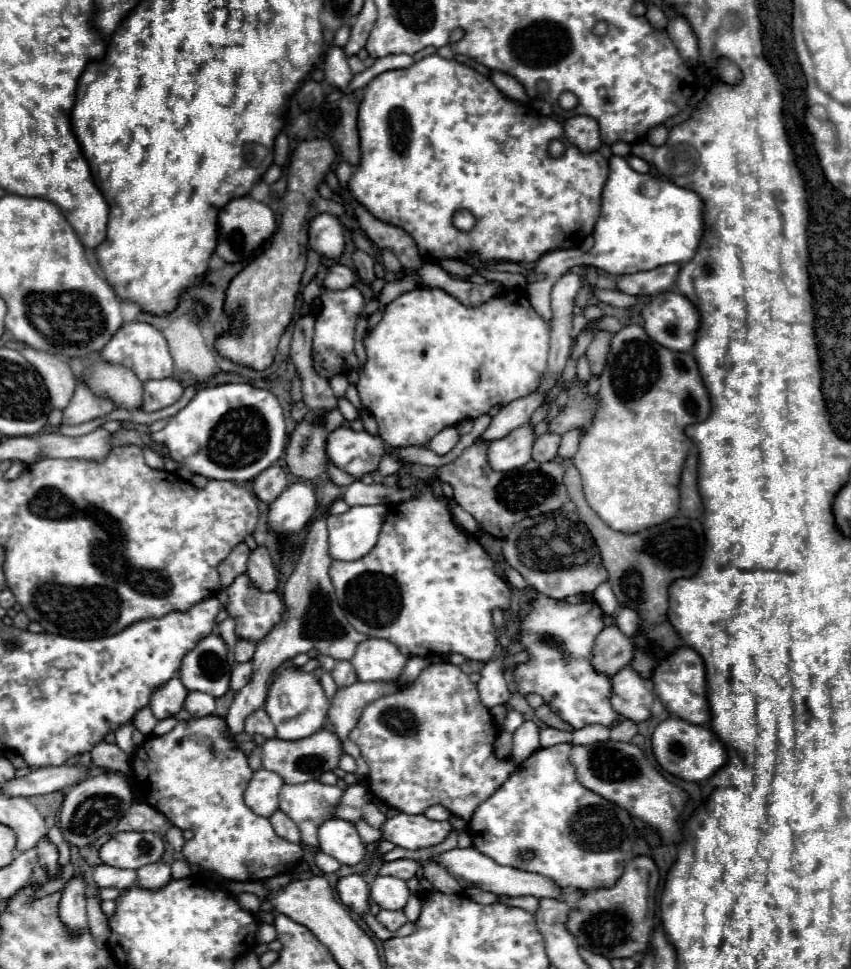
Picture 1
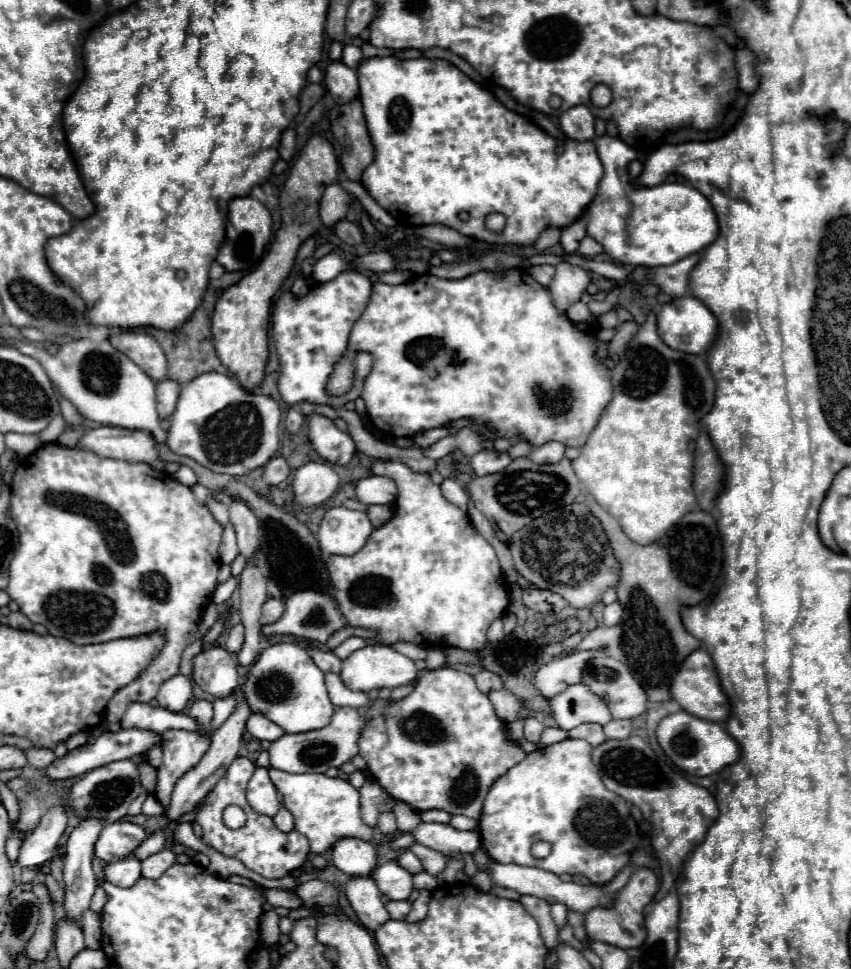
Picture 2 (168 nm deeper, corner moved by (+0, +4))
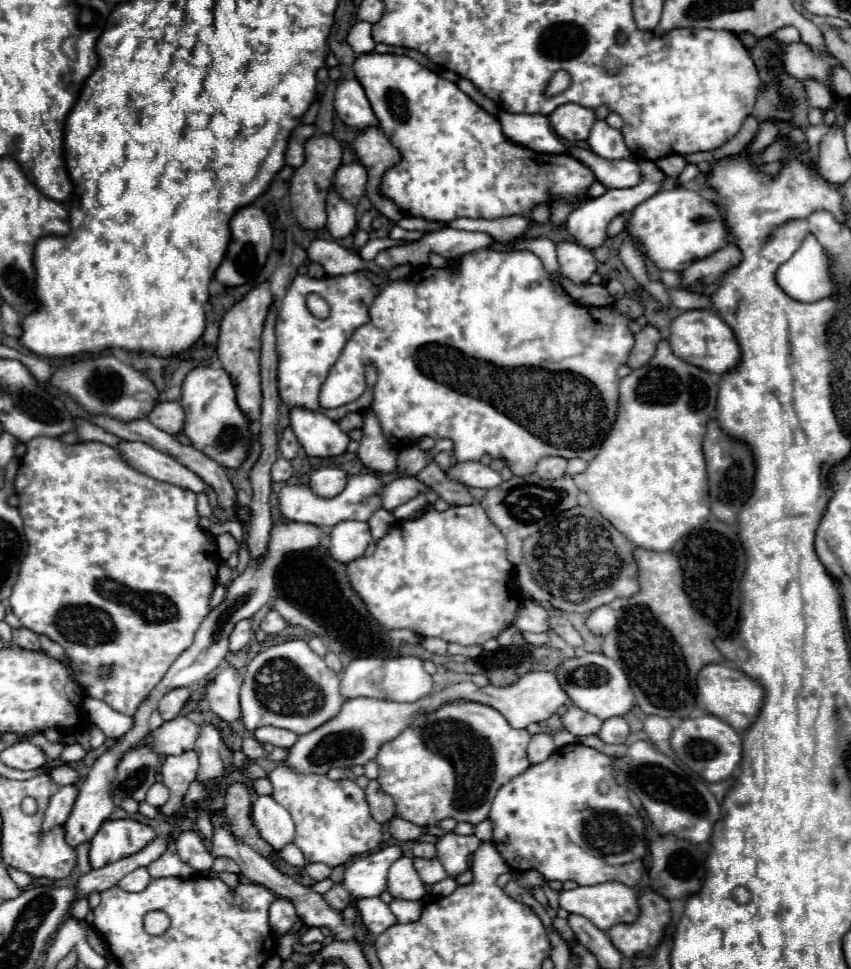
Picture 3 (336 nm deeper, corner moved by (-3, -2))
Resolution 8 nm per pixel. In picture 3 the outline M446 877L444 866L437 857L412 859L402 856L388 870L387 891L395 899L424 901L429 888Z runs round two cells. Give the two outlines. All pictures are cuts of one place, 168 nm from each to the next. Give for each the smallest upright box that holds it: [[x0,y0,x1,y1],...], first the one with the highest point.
[[387,856,429,901],[413,857,447,888]]

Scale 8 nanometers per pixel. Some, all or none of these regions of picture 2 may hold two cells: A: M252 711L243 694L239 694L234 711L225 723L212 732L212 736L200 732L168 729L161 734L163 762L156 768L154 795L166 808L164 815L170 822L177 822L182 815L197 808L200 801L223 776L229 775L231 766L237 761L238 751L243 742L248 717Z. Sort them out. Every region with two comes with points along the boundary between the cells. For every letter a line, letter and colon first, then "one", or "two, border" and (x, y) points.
A: two, border (212, 736), (210, 746), (198, 763), (174, 784), (168, 808)

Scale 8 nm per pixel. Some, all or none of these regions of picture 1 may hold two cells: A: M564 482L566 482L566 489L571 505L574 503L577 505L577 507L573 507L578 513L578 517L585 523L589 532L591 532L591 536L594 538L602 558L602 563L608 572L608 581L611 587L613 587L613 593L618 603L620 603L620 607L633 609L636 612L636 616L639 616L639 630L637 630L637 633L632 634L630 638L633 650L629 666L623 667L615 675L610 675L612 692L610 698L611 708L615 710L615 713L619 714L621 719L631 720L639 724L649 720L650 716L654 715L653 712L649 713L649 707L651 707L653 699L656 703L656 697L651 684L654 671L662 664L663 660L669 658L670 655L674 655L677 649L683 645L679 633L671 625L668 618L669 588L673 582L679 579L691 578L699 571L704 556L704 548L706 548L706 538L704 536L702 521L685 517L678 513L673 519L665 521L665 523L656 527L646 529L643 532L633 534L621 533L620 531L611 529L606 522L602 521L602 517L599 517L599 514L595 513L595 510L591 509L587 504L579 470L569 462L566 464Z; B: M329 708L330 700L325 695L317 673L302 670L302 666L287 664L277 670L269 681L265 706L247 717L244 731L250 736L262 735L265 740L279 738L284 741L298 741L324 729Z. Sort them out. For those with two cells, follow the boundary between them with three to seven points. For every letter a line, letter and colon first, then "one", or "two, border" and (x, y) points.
A: two, border (628, 667), (630, 666), (640, 676), (650, 681)
B: two, border (264, 708), (274, 726), (276, 737)

